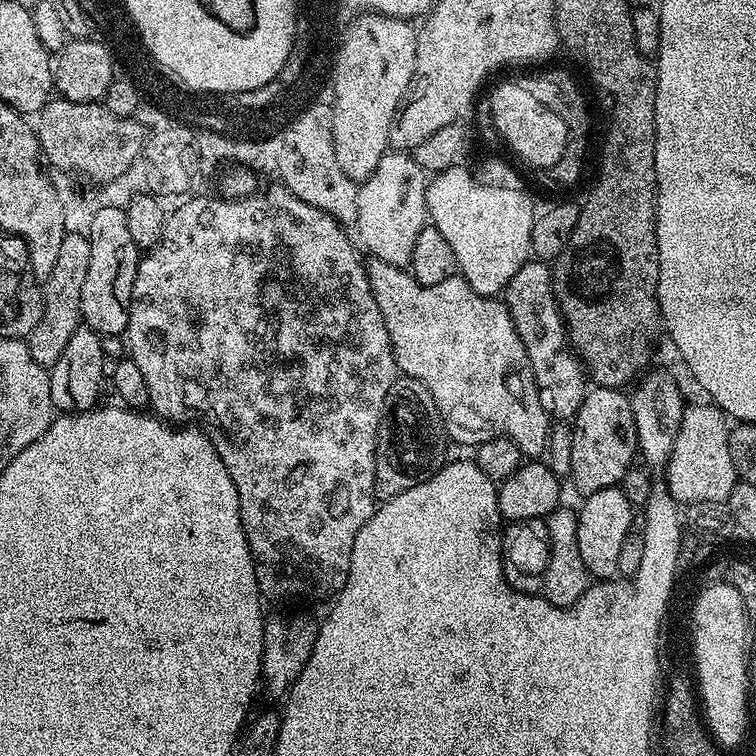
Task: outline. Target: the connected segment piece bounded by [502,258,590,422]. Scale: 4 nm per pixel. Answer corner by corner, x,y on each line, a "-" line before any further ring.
539,258
529,259
510,278
508,287
502,292
502,300
507,304
510,318
528,351
542,410
546,410
549,418
556,422
575,420
576,411
582,406
590,384
584,365
568,343
566,325
552,285
551,267

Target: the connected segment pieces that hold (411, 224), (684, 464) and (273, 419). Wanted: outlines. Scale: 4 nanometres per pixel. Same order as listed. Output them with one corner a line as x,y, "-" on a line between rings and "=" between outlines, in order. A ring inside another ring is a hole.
400,150
385,153
370,178
361,181
358,186
358,218
354,226
363,242
361,245
366,250
368,248
369,255
400,267
411,263
415,239
428,222
425,204
427,183
428,176
424,169
409,153
=
711,402
689,403
682,414
678,434
666,465
668,492
677,504
724,504
732,499
738,479
728,445
729,421
=
272,182
272,185
265,192
260,190
255,194
239,198
215,198
216,200
211,200
208,196
200,195
202,194
196,194
191,198
185,199
181,203
184,205
173,216
171,213
165,219
160,241
141,255
140,265
134,278
134,290
128,307
127,355
134,362
134,366
138,366
138,370
142,370
142,378
146,378
146,390
148,391
148,403
151,411
165,422
175,422
180,426
202,426
202,431
209,436
212,440
212,445
218,450
218,458
222,458
226,470
230,470
230,478
238,490
238,502
244,510
242,521
247,524
248,528
246,542
252,551
252,561
254,562
256,581
260,587
261,597
268,599
269,596
272,600
284,600
287,596
297,596
300,600
308,600
311,596
335,597
347,585
348,575
350,574
350,558
356,554
358,534
364,530
366,522
378,507
376,494
376,439
378,438
386,394
390,394
390,390
398,382
398,369
392,343
390,342
390,334
386,330
386,322
378,310
378,302
374,302
374,294
370,290
368,269
365,261
363,259
360,261
361,249
356,244
357,249
352,245
352,240
348,237
349,229
334,218
330,218
330,214
318,210
318,206
310,206
306,202
302,202
302,198
298,198
289,188
285,188
279,182

